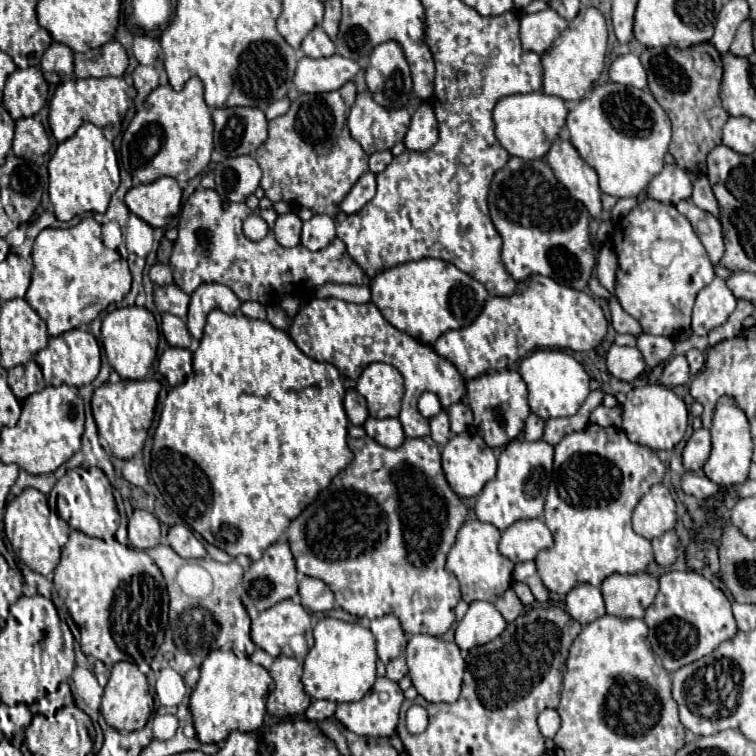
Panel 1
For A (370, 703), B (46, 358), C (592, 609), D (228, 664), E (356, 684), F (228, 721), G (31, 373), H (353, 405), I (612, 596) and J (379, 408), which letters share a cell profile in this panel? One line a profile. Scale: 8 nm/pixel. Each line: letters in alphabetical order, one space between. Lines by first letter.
A
B
C
D F
E
G
H
I
J

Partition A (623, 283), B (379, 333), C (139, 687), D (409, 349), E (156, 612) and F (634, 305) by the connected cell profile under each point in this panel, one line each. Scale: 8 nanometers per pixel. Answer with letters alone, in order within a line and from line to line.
A F
B D
C
E

